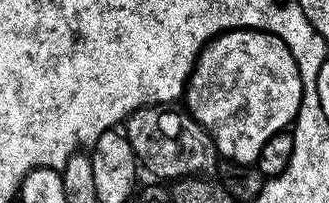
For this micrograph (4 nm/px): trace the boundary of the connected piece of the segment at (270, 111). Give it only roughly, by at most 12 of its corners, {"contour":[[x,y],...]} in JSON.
{"contour":[[230,29],[183,94],[218,154],[256,162],[301,109],[279,35]]}

